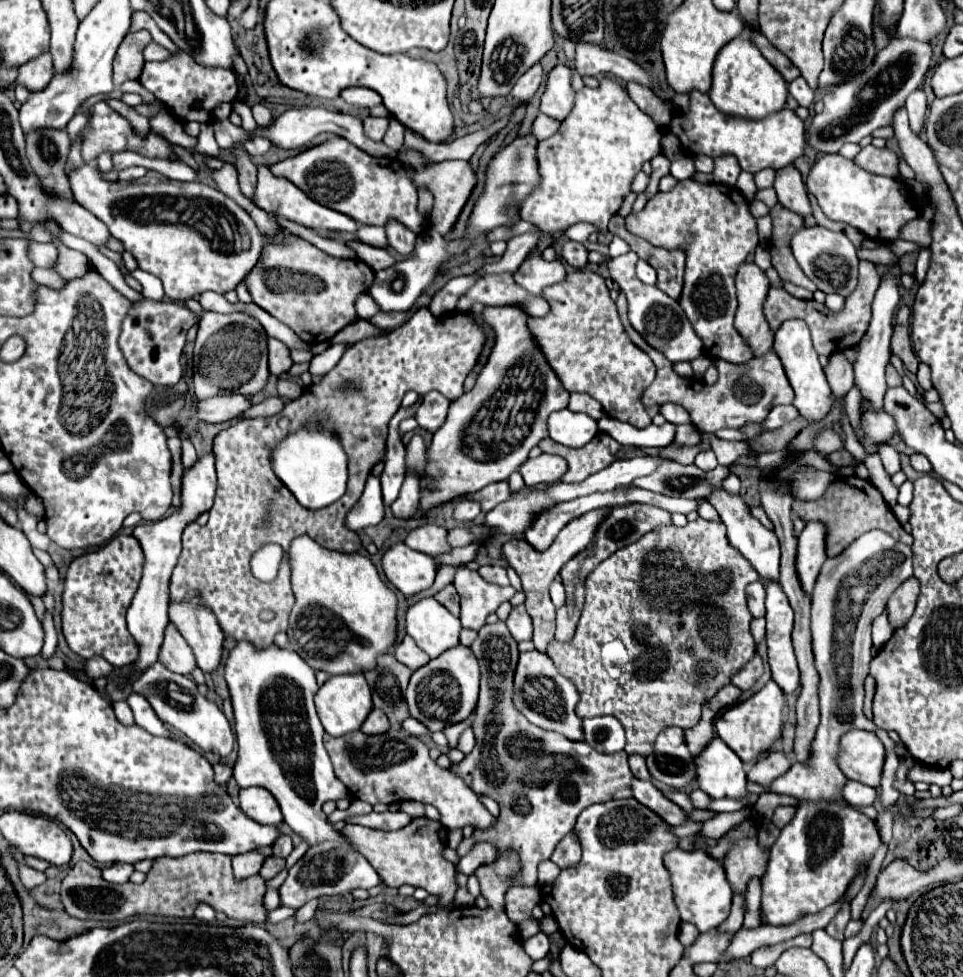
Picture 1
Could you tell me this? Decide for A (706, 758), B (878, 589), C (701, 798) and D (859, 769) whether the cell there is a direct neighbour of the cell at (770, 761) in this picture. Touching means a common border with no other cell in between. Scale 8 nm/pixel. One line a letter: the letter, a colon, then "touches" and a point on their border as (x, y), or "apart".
A: touches (746, 773)
B: touches (773, 780)
C: apart
D: apart

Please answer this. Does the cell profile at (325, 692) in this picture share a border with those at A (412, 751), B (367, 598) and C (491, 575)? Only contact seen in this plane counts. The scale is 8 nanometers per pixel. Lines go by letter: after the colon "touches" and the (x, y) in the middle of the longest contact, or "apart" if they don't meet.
A: touches (342, 734)
B: touches (345, 673)
C: apart

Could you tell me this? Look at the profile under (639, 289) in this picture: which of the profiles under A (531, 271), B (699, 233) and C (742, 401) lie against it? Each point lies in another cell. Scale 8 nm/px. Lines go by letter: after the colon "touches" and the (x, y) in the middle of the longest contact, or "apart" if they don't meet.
A: apart
B: touches (692, 325)
C: touches (640, 334)

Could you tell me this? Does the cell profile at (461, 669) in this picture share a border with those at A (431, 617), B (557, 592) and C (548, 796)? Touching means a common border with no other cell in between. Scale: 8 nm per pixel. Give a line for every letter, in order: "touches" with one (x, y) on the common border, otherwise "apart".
A: touches (444, 651)
B: apart
C: touches (478, 664)

